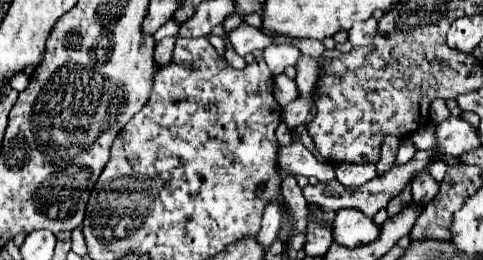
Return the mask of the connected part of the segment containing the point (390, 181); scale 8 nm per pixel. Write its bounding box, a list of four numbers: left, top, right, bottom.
[303,151,461,217]

